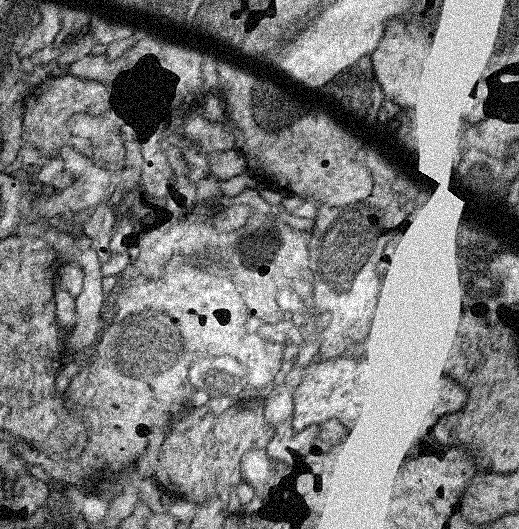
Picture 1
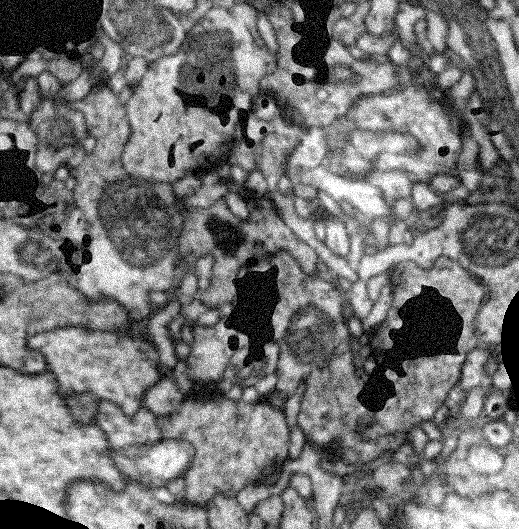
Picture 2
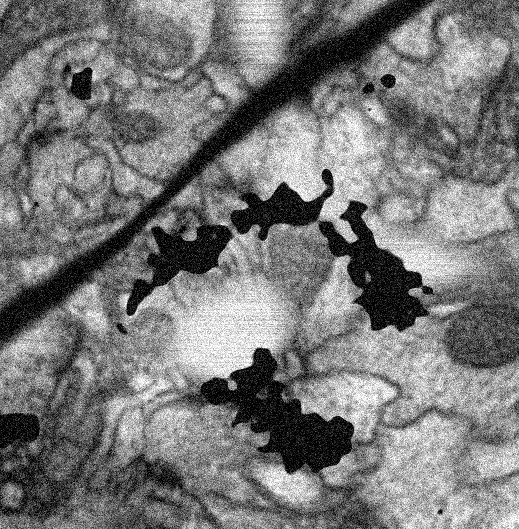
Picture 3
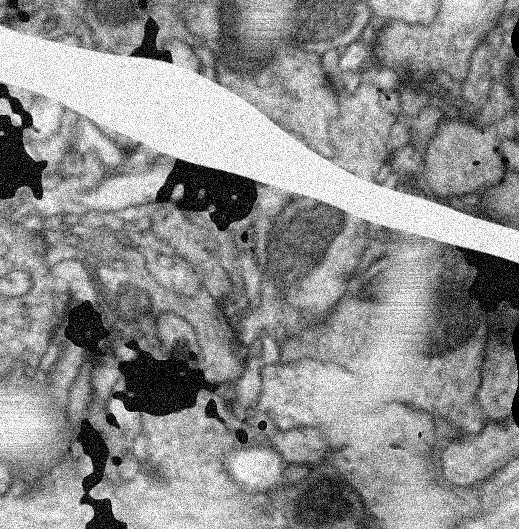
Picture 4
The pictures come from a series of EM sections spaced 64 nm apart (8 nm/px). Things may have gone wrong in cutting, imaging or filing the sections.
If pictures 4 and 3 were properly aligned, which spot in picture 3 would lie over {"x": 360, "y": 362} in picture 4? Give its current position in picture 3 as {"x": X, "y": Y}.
{"x": 401, "y": 369}

